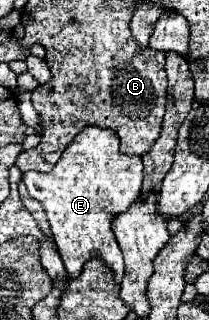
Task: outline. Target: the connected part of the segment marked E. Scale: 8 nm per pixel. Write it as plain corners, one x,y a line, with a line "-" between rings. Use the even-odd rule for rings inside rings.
87,125
75,139
73,143
63,151
61,159
49,173
37,173
37,171
27,171
23,175
23,181
27,185
27,191
33,199
37,199
49,219
51,233
57,243
57,251
63,259
63,265
67,269
69,277
79,277
83,265
91,259
101,259
103,263
109,265
113,271
113,279
117,285
123,281
123,255
119,249
119,243
115,241
111,223
119,213
125,213
141,195
141,183
143,183
143,163
141,157
127,157
119,151
119,137
101,127

